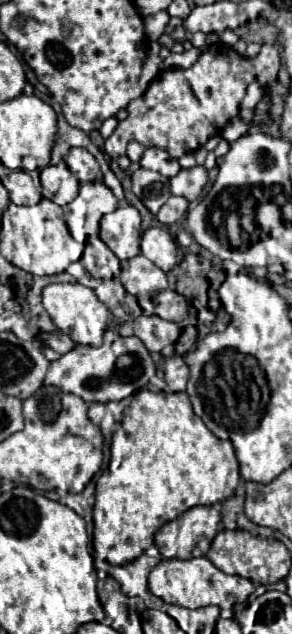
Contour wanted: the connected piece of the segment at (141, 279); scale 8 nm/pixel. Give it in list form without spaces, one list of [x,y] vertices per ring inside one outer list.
[[[137,255],[133,259],[121,261],[121,283],[131,295],[151,297],[167,289],[167,275],[155,267],[147,257]]]

